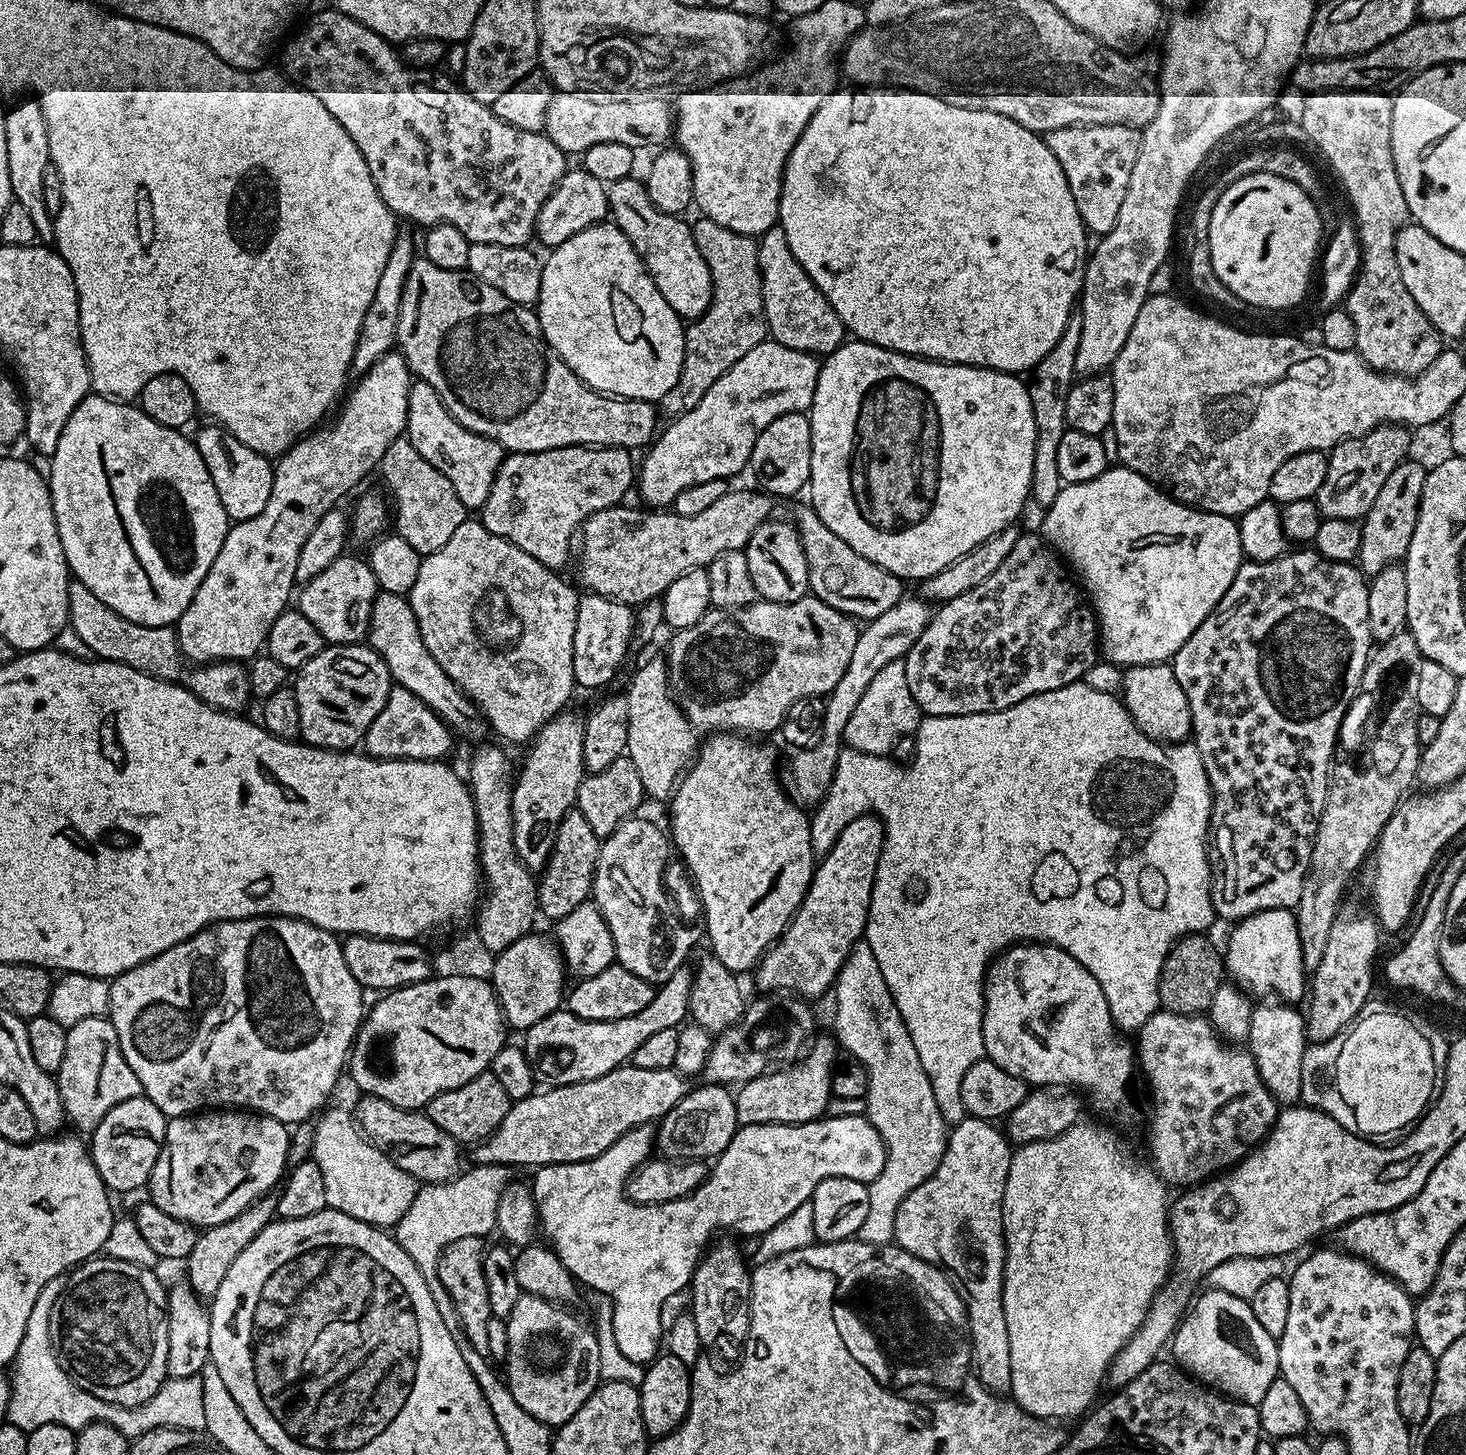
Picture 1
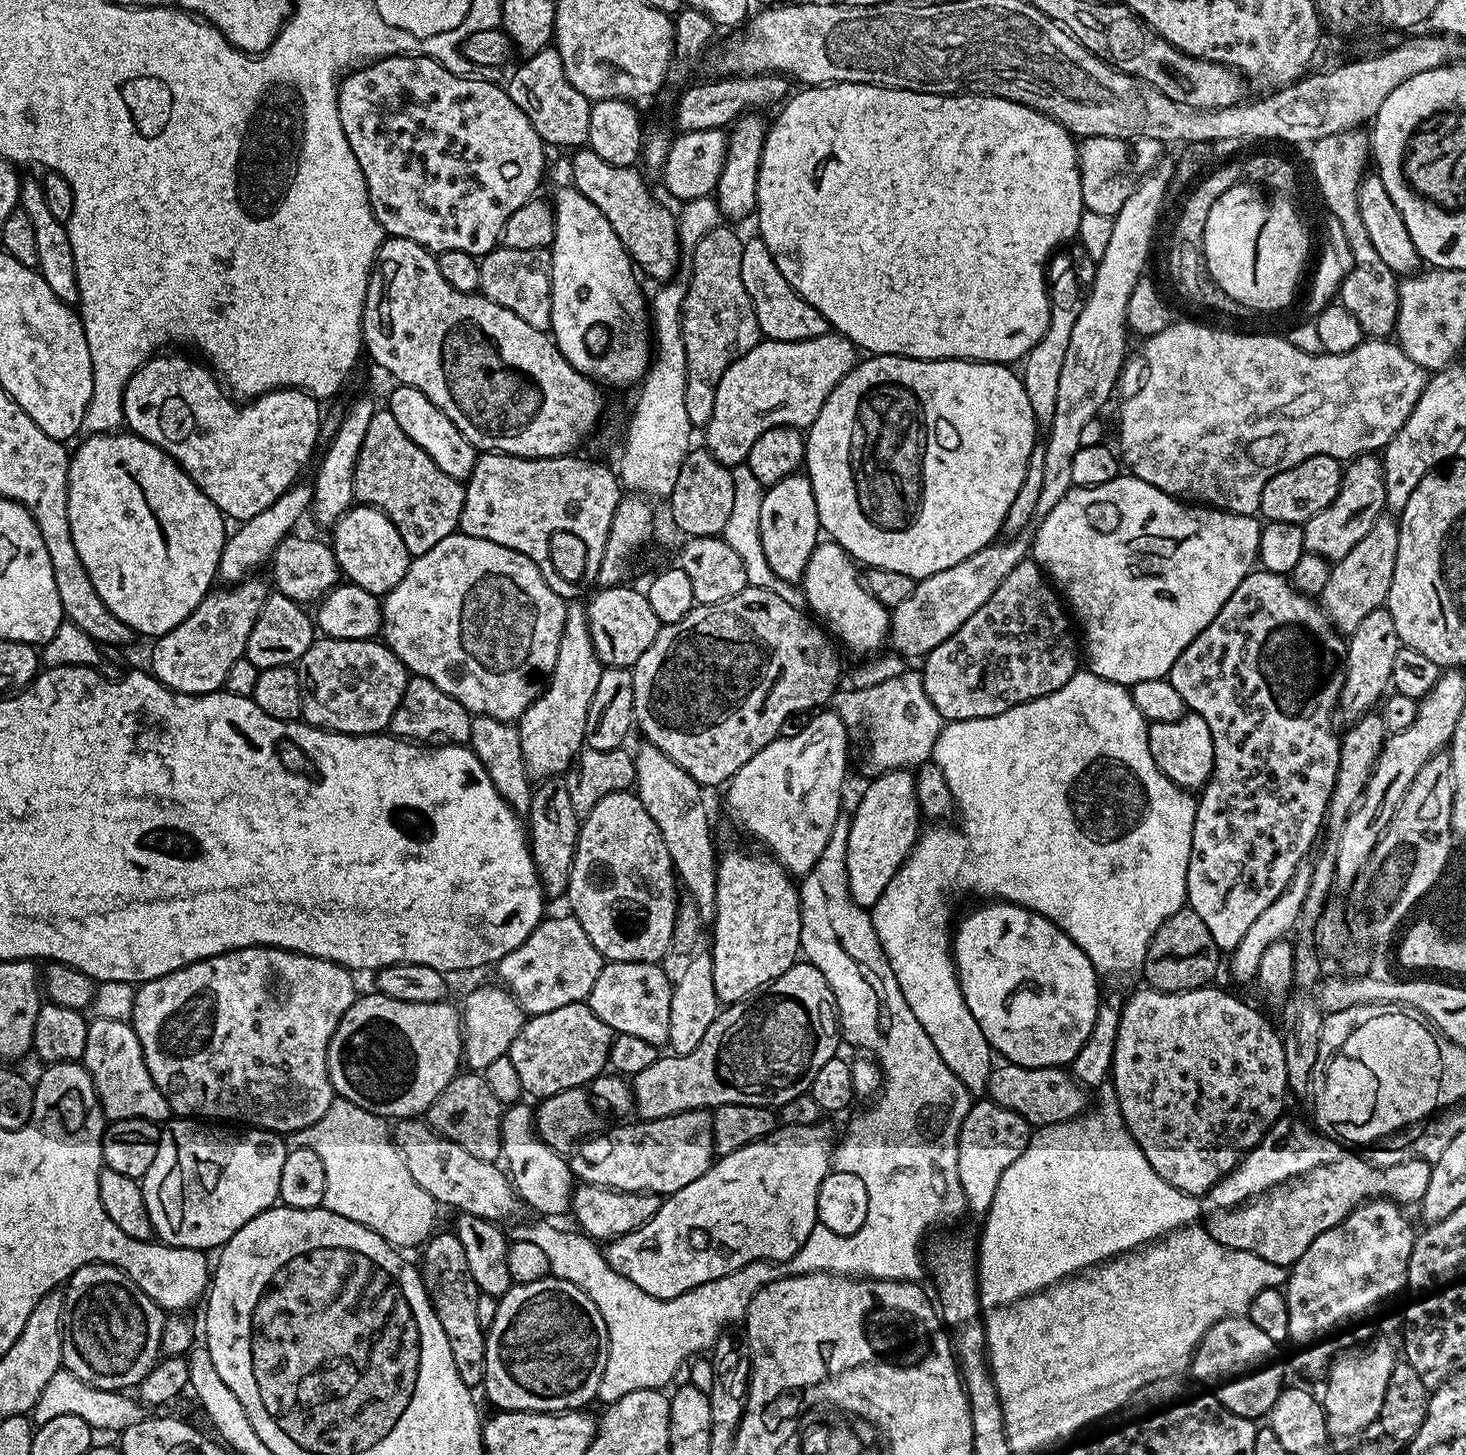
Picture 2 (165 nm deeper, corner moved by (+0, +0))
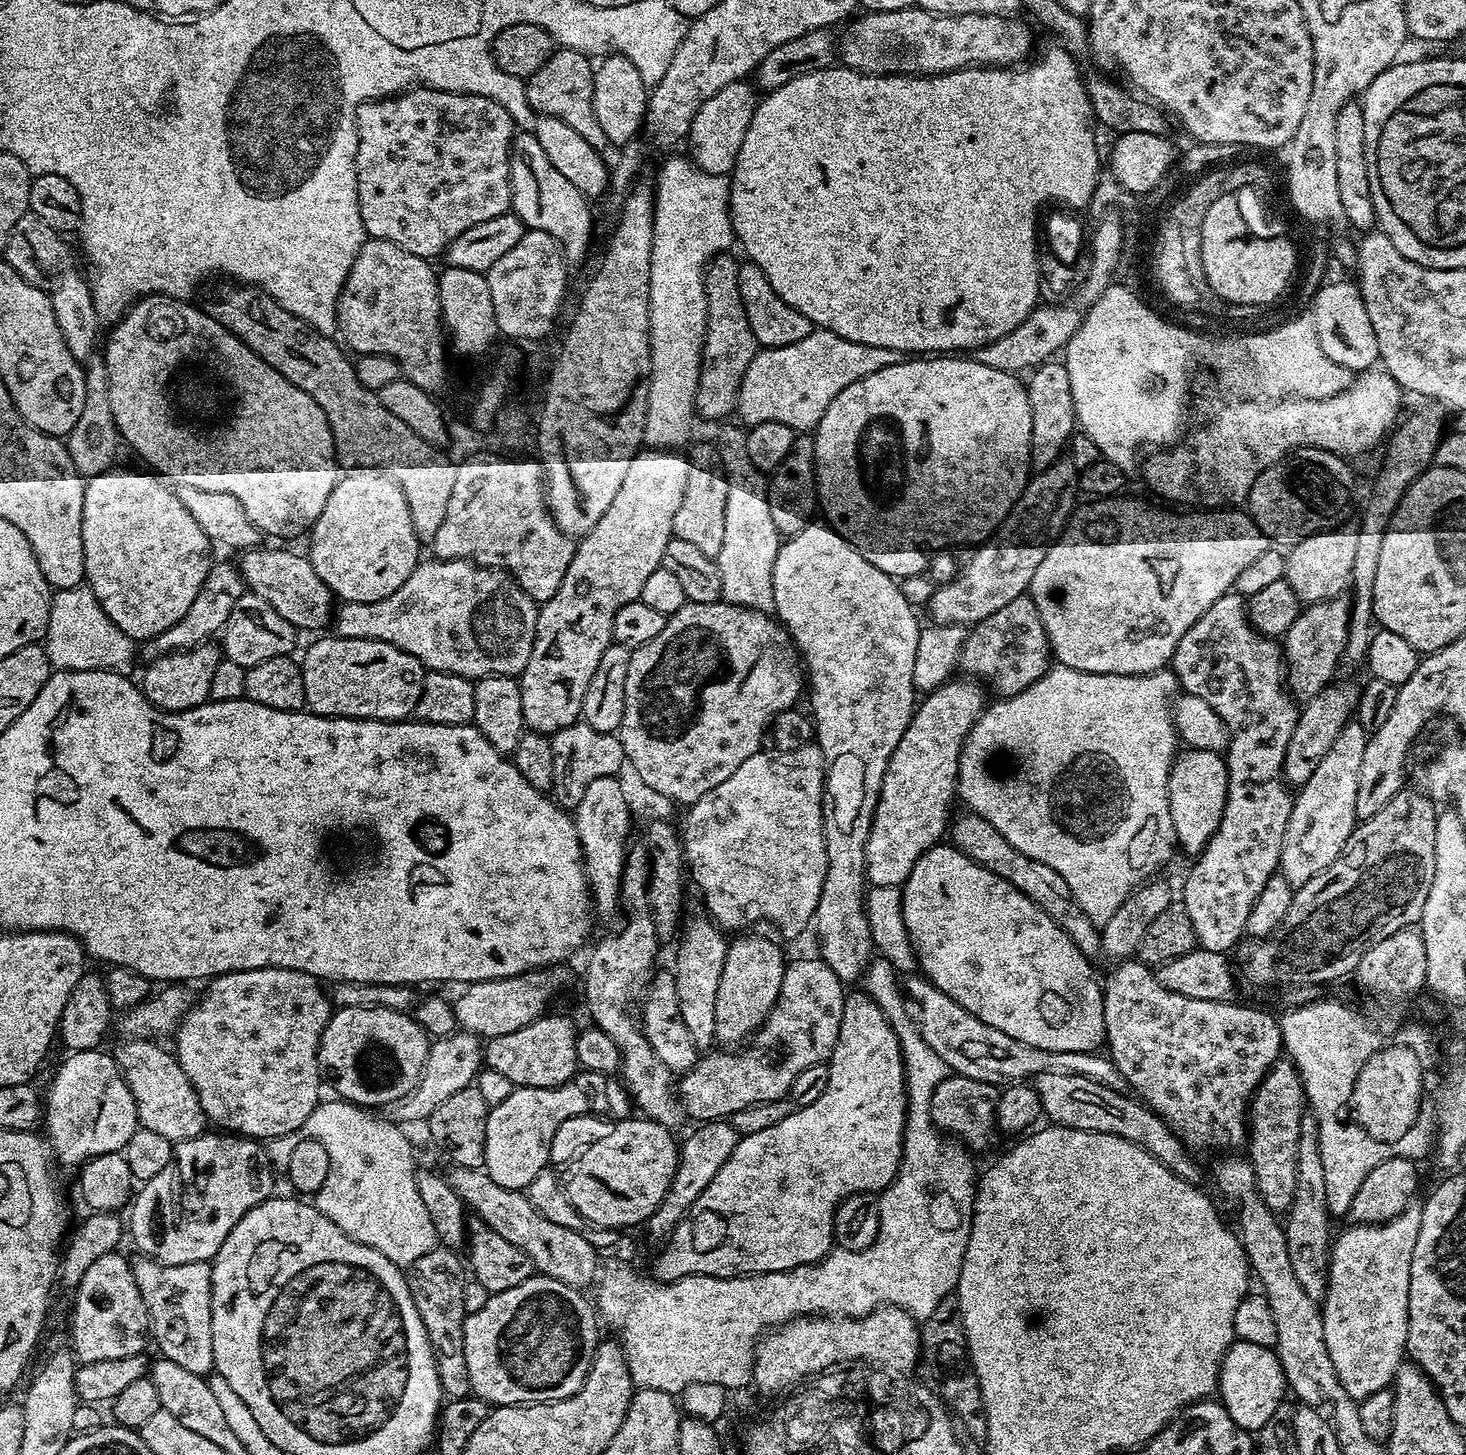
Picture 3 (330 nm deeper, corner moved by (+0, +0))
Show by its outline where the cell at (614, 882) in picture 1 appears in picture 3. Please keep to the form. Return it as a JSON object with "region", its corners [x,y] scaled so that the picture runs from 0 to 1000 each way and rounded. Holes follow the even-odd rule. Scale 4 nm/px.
{"region":[[[414,533],[413,535],[405,535],[405,537],[402,537],[402,540],[400,540],[400,546],[397,546],[397,551],[394,551],[394,554],[392,557],[392,563],[393,565],[393,570],[394,570],[394,576],[397,581],[397,587],[398,588],[398,596],[401,601],[401,612],[406,621],[417,621],[420,622],[423,618],[423,607],[424,606],[424,598],[426,597],[426,588],[428,586],[430,582],[430,577],[428,574],[431,572],[431,558],[428,556],[428,547],[426,545],[426,542],[423,540],[424,537],[419,533]]]}

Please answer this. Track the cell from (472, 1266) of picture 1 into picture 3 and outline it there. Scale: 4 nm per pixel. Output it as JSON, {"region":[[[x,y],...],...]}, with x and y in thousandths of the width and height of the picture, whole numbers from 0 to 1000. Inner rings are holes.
{"region":[[[298,856],[293,862],[288,862],[285,867],[278,869],[277,876],[280,892],[285,898],[285,906],[291,911],[292,922],[297,934],[300,956],[306,962],[314,962],[321,957],[321,944],[318,942],[317,927],[316,885],[318,880],[318,869],[308,858]]]}

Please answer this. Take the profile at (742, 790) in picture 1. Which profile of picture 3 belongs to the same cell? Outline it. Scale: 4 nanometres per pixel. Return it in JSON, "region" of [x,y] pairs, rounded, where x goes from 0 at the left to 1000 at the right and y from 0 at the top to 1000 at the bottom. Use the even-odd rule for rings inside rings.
{"region":[[[505,642],[505,643],[501,647],[501,645],[497,648],[497,655],[495,656],[495,661],[492,664],[492,675],[490,675],[490,689],[487,689],[487,702],[488,703],[488,715],[490,717],[494,717],[492,718],[494,719],[502,719],[505,716],[510,715],[511,713],[514,711],[518,707],[518,704],[523,701],[524,698],[527,696],[527,692],[528,691],[528,689],[531,686],[531,683],[532,682],[532,678],[533,678],[533,672],[535,671],[535,667],[536,665],[536,659],[535,660],[535,657],[532,655],[532,652],[529,649],[527,646],[523,646],[521,643],[508,643],[510,642]]]}

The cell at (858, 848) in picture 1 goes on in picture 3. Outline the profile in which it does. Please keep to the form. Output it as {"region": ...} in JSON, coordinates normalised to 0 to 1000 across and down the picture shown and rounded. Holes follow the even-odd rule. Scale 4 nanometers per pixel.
{"region":[[[652,467],[635,474],[626,483],[618,504],[606,522],[591,579],[589,601],[594,610],[613,611],[621,603],[623,592],[647,571],[649,549],[653,547],[655,519],[660,502],[673,487],[673,476],[666,468]]]}

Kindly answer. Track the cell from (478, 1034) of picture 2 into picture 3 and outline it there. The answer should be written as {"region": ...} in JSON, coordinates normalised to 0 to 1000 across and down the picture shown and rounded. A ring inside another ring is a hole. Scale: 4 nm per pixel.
{"region":[[[319,708],[312,709],[310,711],[305,713],[297,713],[292,718],[292,726],[289,731],[289,735],[286,739],[286,743],[282,746],[282,749],[280,752],[277,752],[269,759],[270,764],[269,769],[273,771],[276,770],[286,770],[291,770],[293,766],[296,766],[296,763],[299,763],[299,760],[302,760],[302,757],[304,757],[304,755],[307,755],[309,752],[312,752],[312,749],[323,747],[324,741],[327,738],[330,731],[330,718],[328,713],[323,709]]]}

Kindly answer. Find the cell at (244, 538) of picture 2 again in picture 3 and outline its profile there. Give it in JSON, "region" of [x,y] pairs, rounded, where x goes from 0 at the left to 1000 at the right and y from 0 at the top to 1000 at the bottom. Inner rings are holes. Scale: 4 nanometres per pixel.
{"region":[[[145,387],[141,395],[141,400],[138,400],[138,405],[135,405],[132,414],[130,414],[130,419],[127,419],[127,422],[124,422],[123,427],[111,436],[104,438],[103,440],[98,441],[97,451],[98,448],[99,454],[103,455],[117,448],[127,448],[136,443],[143,442],[147,434],[147,436],[152,435],[154,425],[157,425],[157,419],[160,419],[162,411],[165,411],[167,406],[166,398],[164,396],[163,390],[160,387]]]}

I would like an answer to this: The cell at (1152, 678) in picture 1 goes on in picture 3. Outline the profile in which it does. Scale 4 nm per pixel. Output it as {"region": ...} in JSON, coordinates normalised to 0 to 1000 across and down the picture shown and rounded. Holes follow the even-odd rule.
{"region":[[[811,513],[803,516],[797,533],[797,553],[804,585],[808,585],[810,590],[818,588],[831,570],[837,542],[838,523],[833,518]]]}

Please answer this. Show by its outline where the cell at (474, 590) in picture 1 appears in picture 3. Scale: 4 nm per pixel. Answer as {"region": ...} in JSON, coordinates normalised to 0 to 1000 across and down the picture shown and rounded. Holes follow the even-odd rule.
{"region":[[[289,384],[266,411],[258,414],[233,414],[228,423],[228,432],[229,429],[229,434],[236,438],[266,441],[266,444],[282,449],[290,460],[312,463],[324,469],[332,465],[354,465],[359,455],[362,455],[362,447],[364,447],[366,420],[366,413],[346,393],[329,390],[320,385]]]}

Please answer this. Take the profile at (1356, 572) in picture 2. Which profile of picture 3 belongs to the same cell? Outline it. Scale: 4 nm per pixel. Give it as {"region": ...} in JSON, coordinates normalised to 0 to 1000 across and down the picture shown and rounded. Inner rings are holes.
{"region":[[[917,408],[911,410],[909,412],[892,416],[885,425],[883,425],[880,433],[876,434],[874,447],[877,454],[877,472],[885,482],[892,482],[909,469],[909,464],[917,454],[922,419],[920,410]]]}

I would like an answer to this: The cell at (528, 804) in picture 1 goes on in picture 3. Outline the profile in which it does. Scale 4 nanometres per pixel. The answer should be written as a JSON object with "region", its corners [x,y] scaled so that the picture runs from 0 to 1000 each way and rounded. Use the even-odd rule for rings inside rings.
{"region":[[[437,309],[430,318],[430,321],[424,331],[424,335],[422,337],[422,340],[419,342],[419,345],[413,350],[413,353],[408,356],[405,364],[402,364],[393,375],[393,380],[389,386],[389,392],[386,392],[386,397],[383,403],[381,403],[381,408],[375,411],[371,415],[368,416],[366,422],[366,441],[364,447],[362,447],[362,455],[359,455],[357,461],[353,465],[355,476],[356,477],[356,491],[357,491],[358,498],[362,502],[376,504],[383,502],[386,499],[394,497],[396,494],[397,480],[400,480],[400,471],[402,471],[402,466],[405,466],[405,460],[408,460],[408,455],[411,453],[411,449],[417,444],[419,441],[417,433],[419,432],[419,422],[424,419],[430,414],[437,411],[438,402],[441,401],[441,397],[446,395],[447,390],[451,390],[452,381],[454,374],[459,370],[458,359],[460,353],[462,351],[462,347],[465,345],[465,340],[468,340],[468,323],[469,322],[469,314],[461,309]]]}

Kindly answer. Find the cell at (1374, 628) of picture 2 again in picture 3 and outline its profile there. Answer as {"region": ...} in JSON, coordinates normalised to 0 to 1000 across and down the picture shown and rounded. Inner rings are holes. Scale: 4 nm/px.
{"region":[[[910,469],[889,483],[875,522],[875,534],[879,540],[886,542],[893,536],[900,522],[907,515],[910,508],[913,507],[913,504],[924,491],[926,478],[927,474],[925,471]]]}

